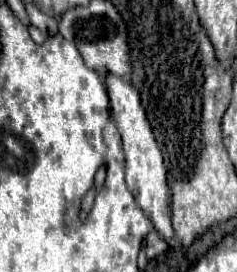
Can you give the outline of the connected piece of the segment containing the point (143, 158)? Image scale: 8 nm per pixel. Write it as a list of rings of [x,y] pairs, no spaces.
[[[105,75],[105,85],[107,85],[109,99],[111,99],[113,121],[123,137],[127,187],[133,193],[141,211],[151,219],[153,227],[159,231],[161,239],[169,241],[173,237],[173,227],[171,227],[170,188],[167,183],[167,171],[165,171],[163,157],[161,157],[161,151],[157,147],[155,135],[151,131],[151,125],[149,125],[145,111],[141,107],[139,93],[131,83],[127,83],[115,75]]]

